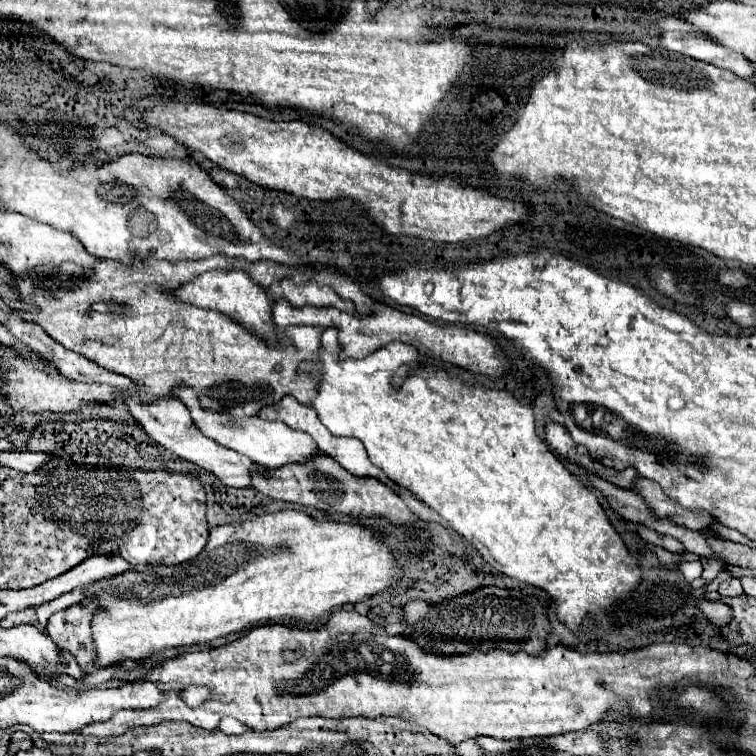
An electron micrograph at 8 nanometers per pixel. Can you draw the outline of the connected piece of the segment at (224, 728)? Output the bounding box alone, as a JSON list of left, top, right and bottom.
[218,719,248,735]

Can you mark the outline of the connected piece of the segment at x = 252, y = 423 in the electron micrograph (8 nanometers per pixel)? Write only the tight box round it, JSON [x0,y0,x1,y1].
[174,387,318,469]

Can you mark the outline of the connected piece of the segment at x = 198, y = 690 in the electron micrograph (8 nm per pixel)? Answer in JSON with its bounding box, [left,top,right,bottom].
[180,687,210,707]

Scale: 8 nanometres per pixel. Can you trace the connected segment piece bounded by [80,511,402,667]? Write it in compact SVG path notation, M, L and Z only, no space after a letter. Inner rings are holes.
M278 511L278 513L268 513L268 515L260 515L260 517L252 517L248 521L242 523L232 523L232 525L220 525L220 527L212 527L210 535L208 535L208 543L204 547L204 551L188 561L188 563L180 563L180 565L160 565L154 567L150 571L126 571L120 573L116 577L108 577L108 579L100 579L96 583L90 583L86 587L82 587L82 601L80 605L96 605L98 613L94 613L92 617L92 641L94 641L94 653L96 653L96 667L110 667L110 665L118 665L124 663L128 659L142 659L154 651L160 649L170 649L170 647L188 647L188 645L196 645L196 643L206 643L218 637L226 637L228 633L236 633L236 631L246 631L262 621L274 621L274 619L296 619L296 621L316 621L320 615L330 613L336 607L342 607L346 603L358 603L364 601L366 597L372 597L376 593L382 593L384 589L390 589L398 583L402 575L402 569L396 565L396 559L392 555L392 551L368 529L354 525L354 523L340 523L340 521L316 521L310 515L306 515L304 511Z

